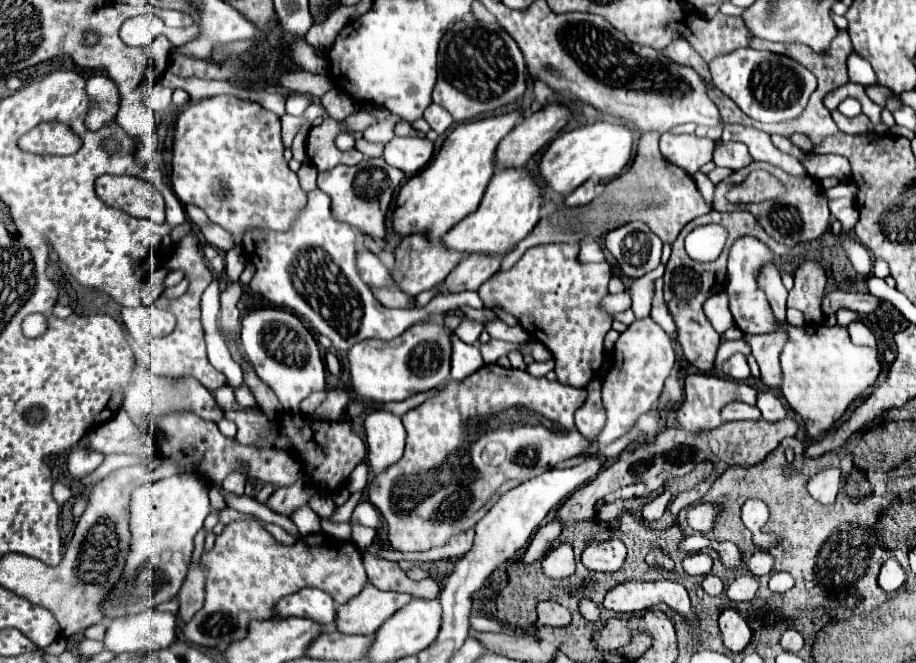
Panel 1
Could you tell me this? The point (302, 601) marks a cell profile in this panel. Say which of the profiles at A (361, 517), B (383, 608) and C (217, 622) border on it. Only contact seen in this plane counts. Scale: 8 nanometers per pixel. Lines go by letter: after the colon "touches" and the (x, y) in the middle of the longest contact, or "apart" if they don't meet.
A: apart
B: touches (335, 613)
C: touches (304, 588)

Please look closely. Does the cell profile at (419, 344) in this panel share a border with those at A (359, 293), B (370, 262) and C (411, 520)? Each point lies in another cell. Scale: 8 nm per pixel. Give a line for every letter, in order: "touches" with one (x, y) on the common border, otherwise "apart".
A: touches (386, 339)
B: apart
C: touches (442, 385)

